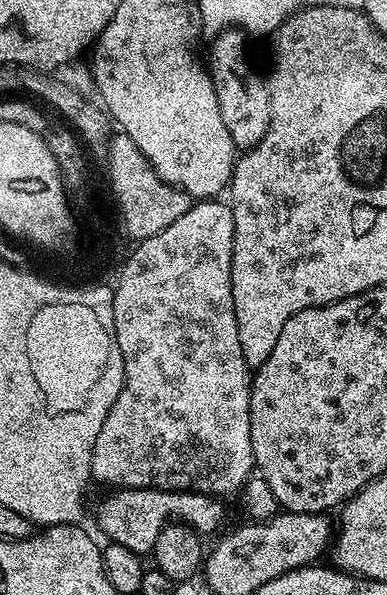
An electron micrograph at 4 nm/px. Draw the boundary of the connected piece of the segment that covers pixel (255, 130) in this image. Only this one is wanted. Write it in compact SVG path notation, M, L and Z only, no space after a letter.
M230 28L222 31L212 39L213 55L207 61L207 69L213 80L215 96L219 100L219 112L223 116L223 124L227 124L227 132L231 132L231 140L238 151L249 150L263 138L269 127L271 116L271 100L266 79L257 75L257 70L245 59L244 30Z

